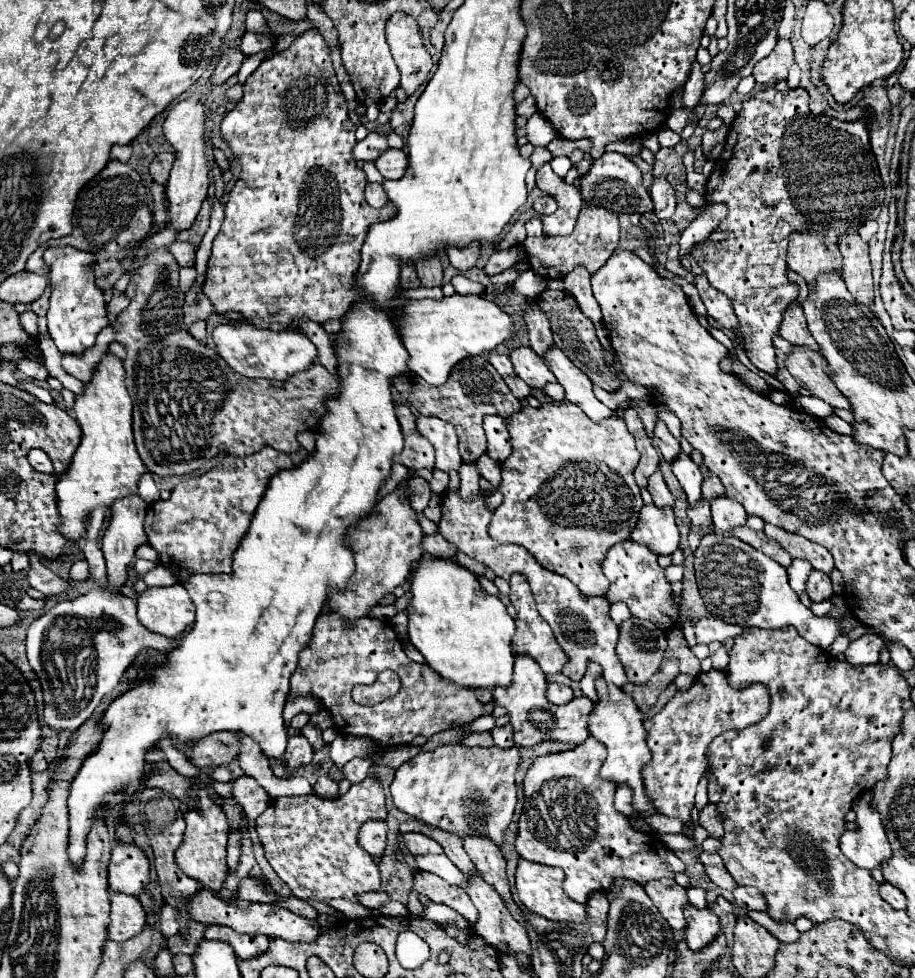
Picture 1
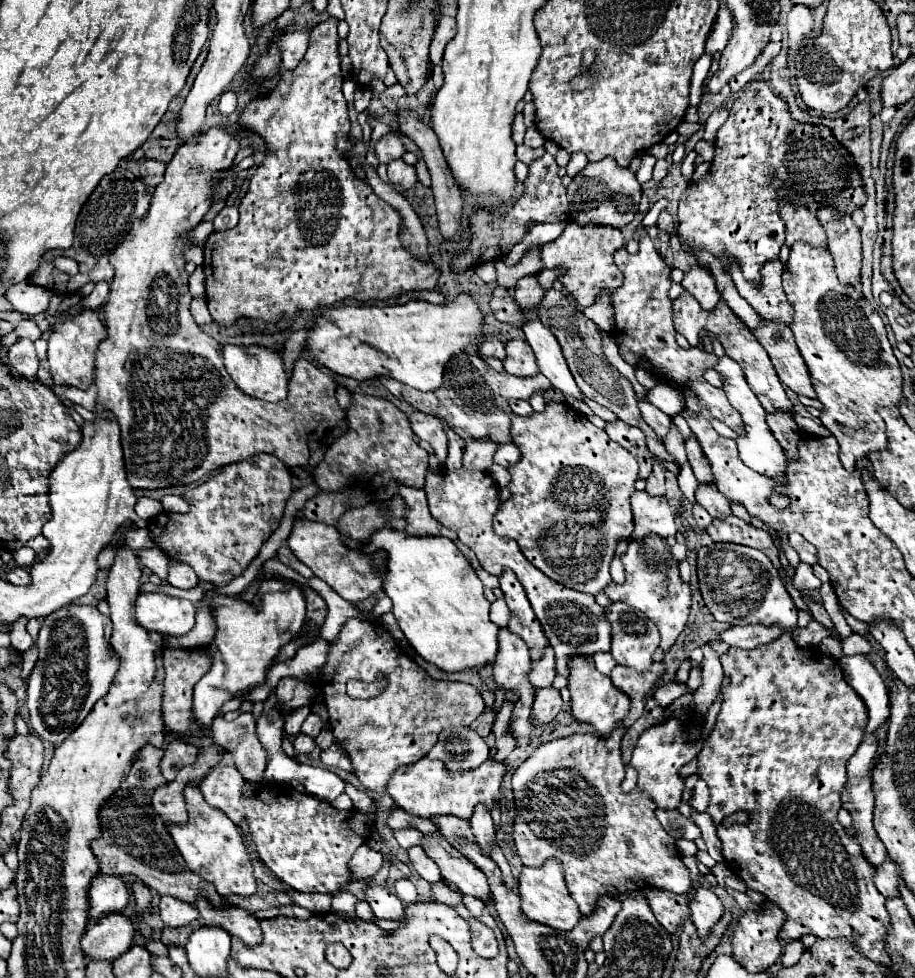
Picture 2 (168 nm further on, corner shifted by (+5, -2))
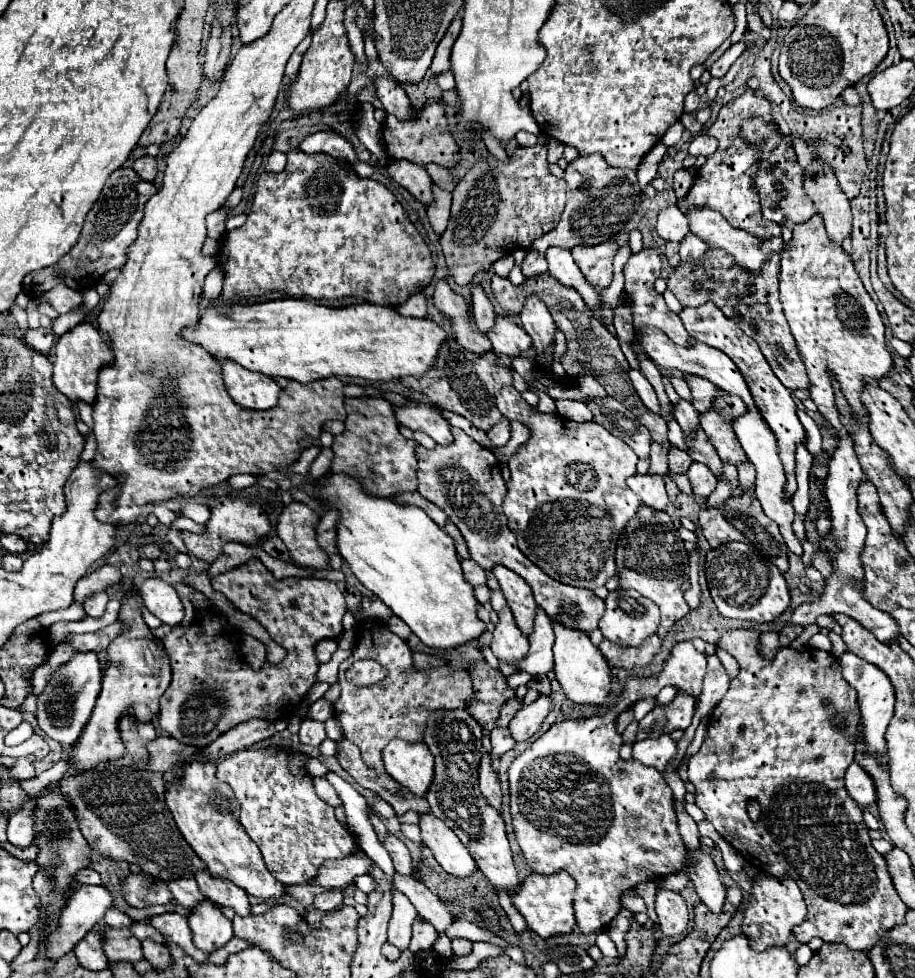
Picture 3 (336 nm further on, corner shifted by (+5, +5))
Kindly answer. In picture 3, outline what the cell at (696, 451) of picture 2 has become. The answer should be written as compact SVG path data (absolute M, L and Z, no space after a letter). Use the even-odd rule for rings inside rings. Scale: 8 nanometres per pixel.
M679 400L675 404L675 418L681 424L681 428L683 428L685 434L689 434L689 430L693 430L699 424L699 420L697 420L699 416L697 416L695 408L687 400Z

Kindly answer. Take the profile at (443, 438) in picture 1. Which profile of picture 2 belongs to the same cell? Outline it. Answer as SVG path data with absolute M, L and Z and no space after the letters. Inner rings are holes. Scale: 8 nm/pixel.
M415 411L415 413L409 417L409 423L411 423L413 433L415 433L419 439L431 443L437 461L443 465L445 459L447 459L447 433L445 433L441 421L439 421L435 415L427 415L427 413Z

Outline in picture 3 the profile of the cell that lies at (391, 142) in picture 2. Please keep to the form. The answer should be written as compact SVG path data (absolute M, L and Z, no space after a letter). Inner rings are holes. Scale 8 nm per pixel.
M431 104L427 108L417 110L419 114L413 116L413 120L397 120L395 116L387 116L383 124L383 144L385 152L391 160L409 160L419 166L427 166L431 162L443 166L443 168L453 168L459 164L459 146L449 132L449 120L445 116L445 110L441 104Z

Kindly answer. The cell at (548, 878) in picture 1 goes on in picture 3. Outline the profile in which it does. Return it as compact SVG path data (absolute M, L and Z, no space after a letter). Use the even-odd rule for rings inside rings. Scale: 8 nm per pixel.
M565 872L555 874L555 876L531 874L519 886L517 896L513 898L513 904L523 914L523 918L527 920L529 930L535 932L537 936L541 936L541 938L565 936L565 934L571 934L575 928L573 892L575 892L575 880L571 876L567 876Z

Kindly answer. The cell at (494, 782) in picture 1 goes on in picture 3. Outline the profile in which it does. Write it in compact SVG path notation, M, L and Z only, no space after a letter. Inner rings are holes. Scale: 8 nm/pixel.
M391 740L383 748L385 770L399 782L405 784L415 796L425 796L433 780L433 754L425 742Z

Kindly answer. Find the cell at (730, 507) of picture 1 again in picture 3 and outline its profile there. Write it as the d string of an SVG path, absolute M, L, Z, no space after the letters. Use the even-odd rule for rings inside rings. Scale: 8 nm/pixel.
M699 462L691 464L687 478L691 480L695 496L709 496L715 490L715 484L717 484L715 474L705 464L699 464Z

